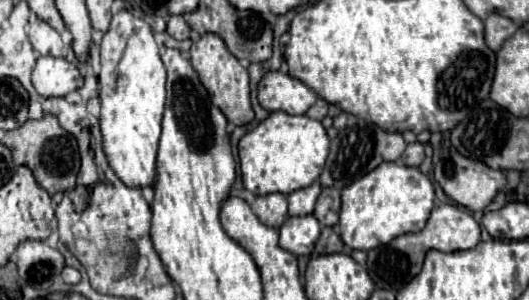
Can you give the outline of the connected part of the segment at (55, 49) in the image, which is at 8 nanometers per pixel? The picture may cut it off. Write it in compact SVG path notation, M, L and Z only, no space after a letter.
M33 19L31 21L31 25L29 25L29 41L35 47L35 51L39 51L37 52L37 59L40 56L39 53L66 59L69 46L63 41L61 34L57 29L53 29L49 23L45 23L43 19Z

